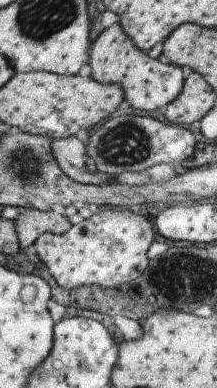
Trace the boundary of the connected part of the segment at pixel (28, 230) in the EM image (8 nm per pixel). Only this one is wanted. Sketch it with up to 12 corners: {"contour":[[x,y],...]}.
{"contour":[[28,208],[16,218],[22,251],[45,233],[73,228],[52,210]]}

